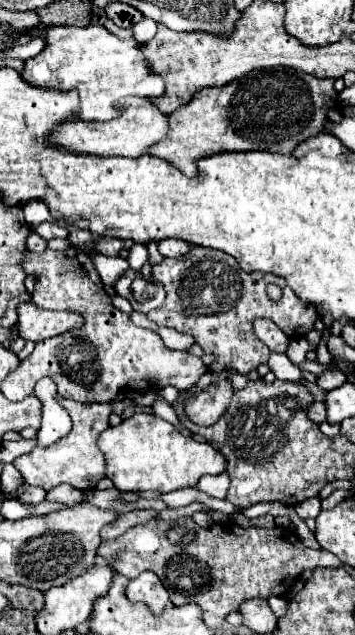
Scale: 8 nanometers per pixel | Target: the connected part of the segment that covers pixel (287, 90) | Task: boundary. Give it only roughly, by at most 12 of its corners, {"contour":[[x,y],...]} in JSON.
{"contour":[[252,69],[168,115],[186,177],[220,151],[290,153],[336,107],[332,79]]}

